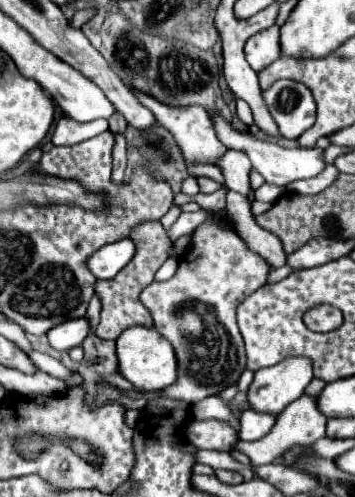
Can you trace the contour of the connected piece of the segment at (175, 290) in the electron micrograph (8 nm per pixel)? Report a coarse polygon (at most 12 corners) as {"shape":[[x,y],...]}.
{"shape":[[211,215],[141,293],[189,405],[245,371],[235,309],[271,265]]}

